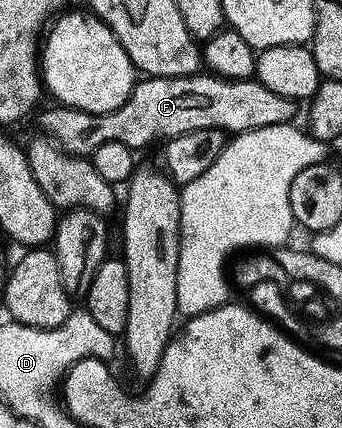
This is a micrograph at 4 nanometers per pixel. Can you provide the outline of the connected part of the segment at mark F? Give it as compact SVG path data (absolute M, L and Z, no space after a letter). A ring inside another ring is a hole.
M211 74L185 78L148 77L135 85L128 101L107 115L93 115L68 108L49 110L41 118L46 135L66 155L89 158L103 144L127 144L135 152L155 140L170 140L197 131L219 129L228 134L245 134L282 125L289 100L271 92L254 79L226 81Z

